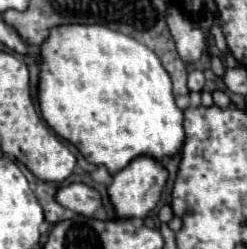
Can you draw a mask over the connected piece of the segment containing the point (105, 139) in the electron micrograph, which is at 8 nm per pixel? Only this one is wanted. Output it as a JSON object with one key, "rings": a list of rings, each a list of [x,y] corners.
{"rings":[[[60,25],[60,29],[50,29],[48,33],[48,41],[44,41],[44,45],[40,45],[40,63],[38,63],[40,75],[38,75],[38,105],[40,105],[40,113],[44,117],[44,121],[68,143],[72,143],[88,163],[94,165],[106,165],[110,173],[116,173],[120,169],[124,169],[134,157],[138,155],[150,155],[156,159],[164,159],[164,157],[172,157],[182,149],[182,143],[186,139],[182,121],[184,121],[184,113],[176,107],[174,103],[174,95],[172,95],[172,81],[166,73],[166,69],[162,67],[160,59],[156,57],[156,53],[152,53],[146,45],[138,43],[136,39],[124,35],[124,33],[116,33],[114,29],[104,29],[104,25]]]}

